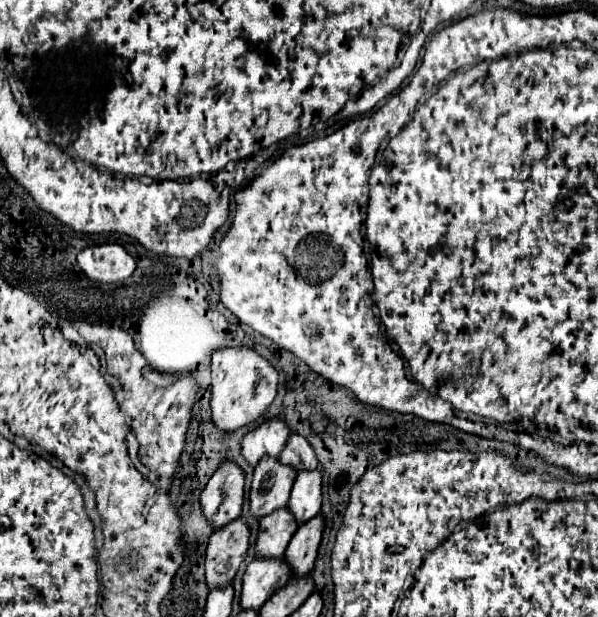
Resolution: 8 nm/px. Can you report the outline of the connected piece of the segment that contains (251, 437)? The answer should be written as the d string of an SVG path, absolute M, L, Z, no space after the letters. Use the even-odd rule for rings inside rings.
M281 417L269 419L243 437L241 455L251 467L257 467L261 457L279 457L287 445L289 435L291 431Z

